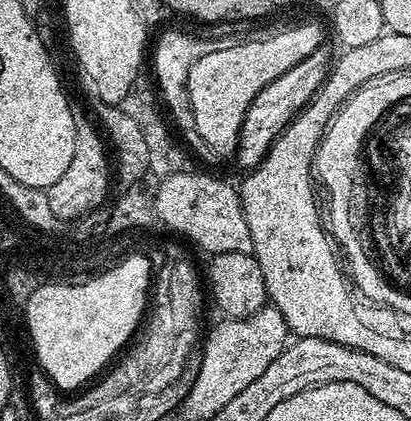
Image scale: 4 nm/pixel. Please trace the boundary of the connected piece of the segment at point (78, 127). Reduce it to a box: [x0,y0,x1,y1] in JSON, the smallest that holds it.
[47,108,111,218]

